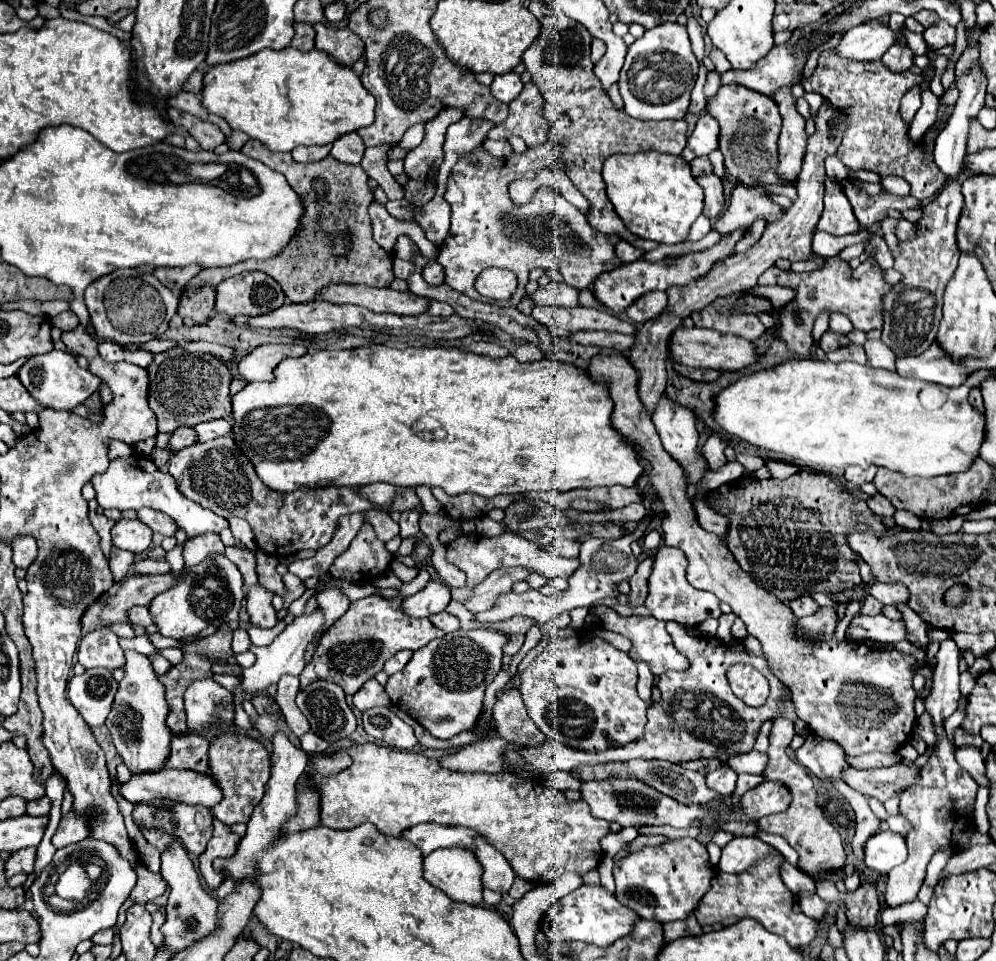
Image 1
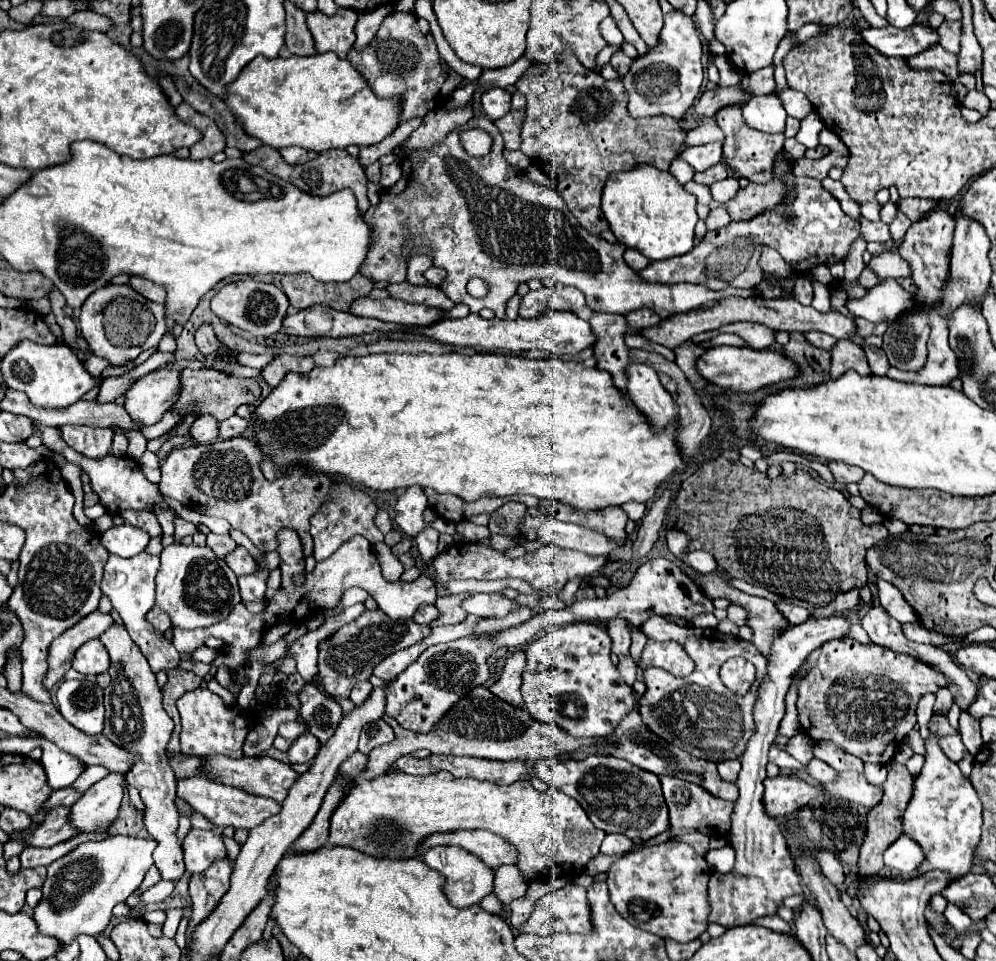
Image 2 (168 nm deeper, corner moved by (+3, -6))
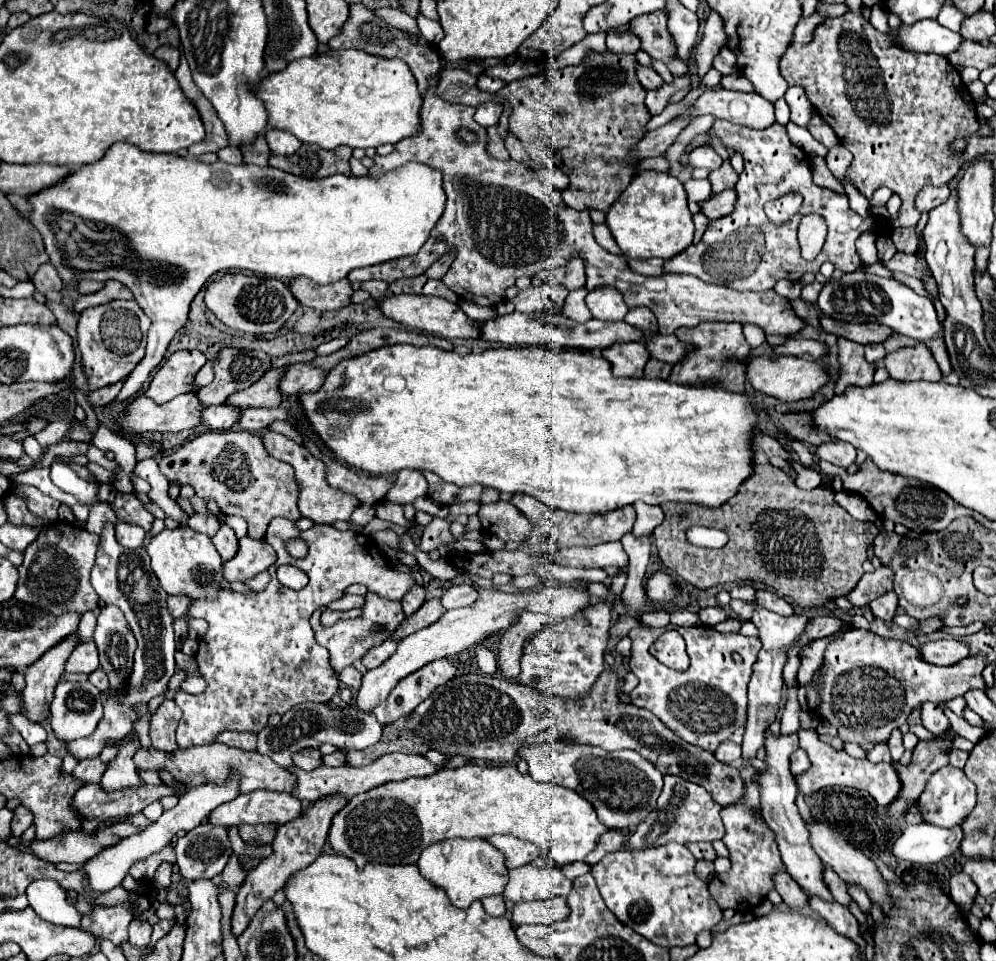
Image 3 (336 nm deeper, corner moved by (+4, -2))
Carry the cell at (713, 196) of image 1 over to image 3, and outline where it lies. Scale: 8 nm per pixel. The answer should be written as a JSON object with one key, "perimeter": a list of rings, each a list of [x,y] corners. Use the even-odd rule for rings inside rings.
{"perimeter":[[[690,179],[684,183],[684,189],[688,195],[688,201],[696,201],[696,203],[702,203],[712,195],[708,179]]]}

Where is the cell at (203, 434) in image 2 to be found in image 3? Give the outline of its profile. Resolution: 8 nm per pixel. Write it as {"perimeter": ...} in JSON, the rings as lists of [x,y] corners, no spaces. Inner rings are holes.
{"perimeter":[[[216,405],[216,407],[206,407],[204,409],[204,425],[212,431],[228,431],[232,429],[238,419],[240,419],[242,409],[232,407],[232,405]]]}

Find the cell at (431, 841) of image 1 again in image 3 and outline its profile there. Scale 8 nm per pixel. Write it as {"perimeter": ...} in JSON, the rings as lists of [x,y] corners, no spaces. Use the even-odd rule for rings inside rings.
{"perimeter":[[[492,835],[488,841],[496,849],[500,849],[504,853],[508,869],[516,869],[516,867],[528,865],[540,855],[540,851],[538,851],[538,847],[534,843],[522,841],[522,839],[510,837],[510,835]]]}

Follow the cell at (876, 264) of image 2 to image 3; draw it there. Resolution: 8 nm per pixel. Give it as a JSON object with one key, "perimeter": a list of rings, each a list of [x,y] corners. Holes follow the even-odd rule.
{"perimeter":[[[896,227],[894,231],[898,231],[898,251],[900,253],[916,253],[922,233],[916,231],[916,227]]]}

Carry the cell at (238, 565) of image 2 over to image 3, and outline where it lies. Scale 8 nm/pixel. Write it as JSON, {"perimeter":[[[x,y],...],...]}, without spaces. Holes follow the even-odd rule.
{"perimeter":[[[218,513],[218,521],[220,521],[220,529],[218,533],[212,537],[212,543],[216,547],[216,551],[220,553],[222,559],[232,559],[232,555],[236,555],[236,547],[238,547],[238,537],[234,535],[234,531],[222,521],[224,515]]]}

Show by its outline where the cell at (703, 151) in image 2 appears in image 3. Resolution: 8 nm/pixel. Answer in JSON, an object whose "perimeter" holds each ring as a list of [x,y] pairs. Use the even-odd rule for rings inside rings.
{"perimeter":[[[698,147],[690,153],[690,165],[692,167],[706,167],[706,169],[716,169],[722,165],[722,157],[712,149],[712,147]]]}

